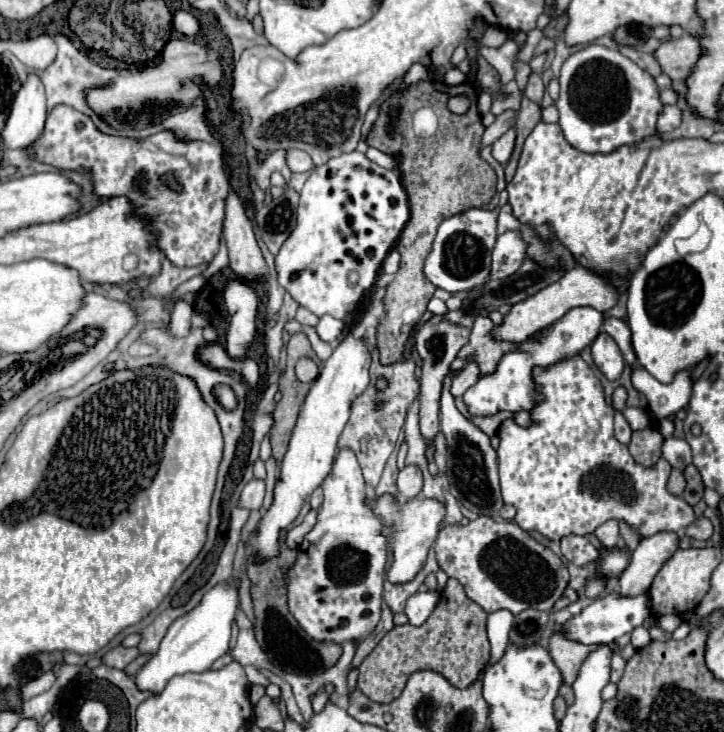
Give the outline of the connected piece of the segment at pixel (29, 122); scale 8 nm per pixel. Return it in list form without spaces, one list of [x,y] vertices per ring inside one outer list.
[[[30,76],[18,90],[8,122],[2,132],[6,148],[26,148],[44,130],[46,120],[46,98],[44,86],[38,76]]]

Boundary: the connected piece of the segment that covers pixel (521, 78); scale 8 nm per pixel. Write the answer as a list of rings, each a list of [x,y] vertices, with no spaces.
[[[518,62],[516,64],[516,82],[518,82],[518,88],[524,92],[526,90],[526,84],[528,84],[528,76],[532,74],[532,70],[530,70],[530,66],[528,64],[522,64],[522,62]]]

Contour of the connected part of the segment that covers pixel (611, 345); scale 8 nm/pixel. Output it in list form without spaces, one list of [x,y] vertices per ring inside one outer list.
[[[606,332],[598,334],[596,340],[592,342],[592,358],[594,358],[594,364],[600,368],[600,372],[608,380],[620,378],[620,374],[624,370],[624,356],[622,356],[618,344],[614,342],[614,338],[608,336]]]

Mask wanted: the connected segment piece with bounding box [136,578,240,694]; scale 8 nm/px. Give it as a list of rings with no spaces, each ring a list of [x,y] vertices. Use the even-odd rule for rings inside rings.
[[[238,578],[224,580],[214,588],[210,588],[196,608],[176,618],[170,624],[166,636],[162,638],[158,652],[152,654],[150,660],[136,672],[136,688],[142,692],[160,694],[168,684],[168,680],[176,674],[210,670],[210,666],[228,652],[232,624],[236,620],[236,610],[240,608],[238,588],[240,588]]]

